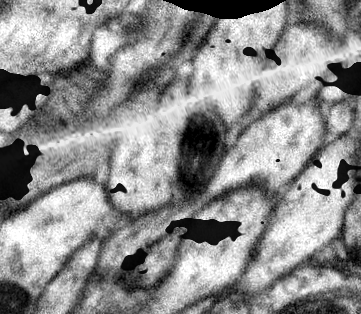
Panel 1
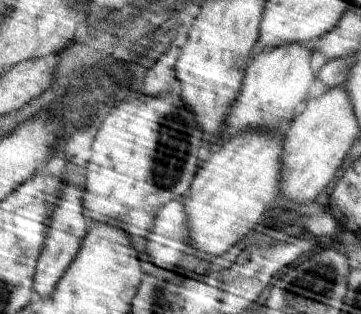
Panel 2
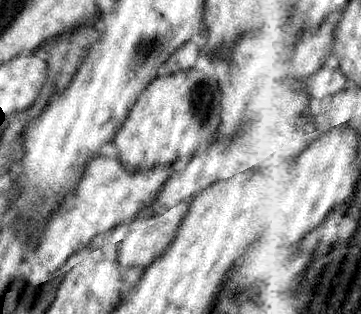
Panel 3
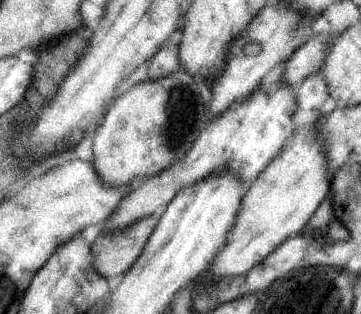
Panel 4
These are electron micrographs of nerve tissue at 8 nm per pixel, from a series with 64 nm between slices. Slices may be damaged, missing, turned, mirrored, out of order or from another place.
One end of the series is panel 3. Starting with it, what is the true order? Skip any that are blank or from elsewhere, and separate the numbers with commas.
3, 4, 1, 2

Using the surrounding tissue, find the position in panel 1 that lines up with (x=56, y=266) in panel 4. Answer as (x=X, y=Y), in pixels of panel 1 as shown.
(x=68, y=281)

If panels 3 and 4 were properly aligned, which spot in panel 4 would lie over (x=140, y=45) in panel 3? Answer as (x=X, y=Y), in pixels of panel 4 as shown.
(x=122, y=47)

